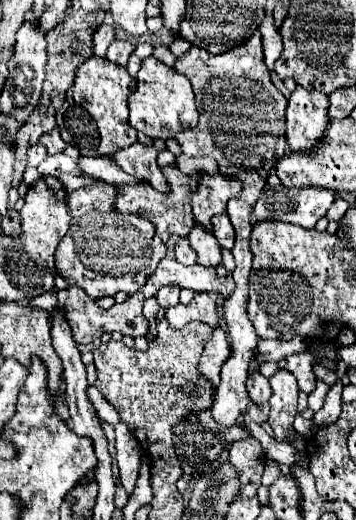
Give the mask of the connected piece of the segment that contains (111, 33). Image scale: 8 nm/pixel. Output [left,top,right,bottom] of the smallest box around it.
[93,23,115,57]

